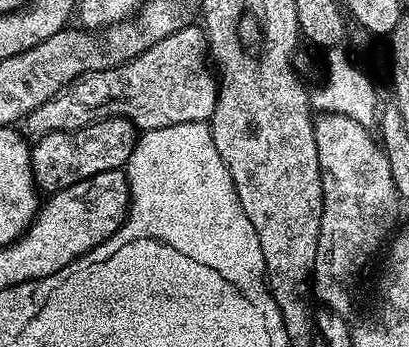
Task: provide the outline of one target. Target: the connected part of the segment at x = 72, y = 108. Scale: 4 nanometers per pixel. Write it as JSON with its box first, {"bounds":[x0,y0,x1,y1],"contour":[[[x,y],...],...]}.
{"bounds":[23,24,218,138],"contour":[[[199,24],[181,27],[173,34],[167,35],[162,41],[149,47],[143,54],[137,55],[135,59],[131,59],[119,67],[89,71],[87,74],[81,75],[55,98],[49,99],[43,106],[26,116],[23,121],[23,128],[26,128],[24,131],[30,137],[36,138],[46,136],[47,133],[86,128],[95,121],[115,116],[131,121],[140,131],[163,129],[166,126],[182,125],[183,122],[207,122],[214,114],[218,86],[214,73],[205,70],[207,55],[208,40],[204,27]]]}

